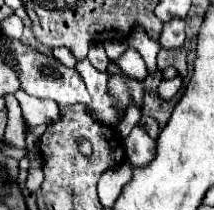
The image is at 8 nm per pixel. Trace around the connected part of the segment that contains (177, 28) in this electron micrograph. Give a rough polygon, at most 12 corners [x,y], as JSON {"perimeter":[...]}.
{"perimeter":[[184,22],[164,24],[160,46],[180,48],[184,42]]}

